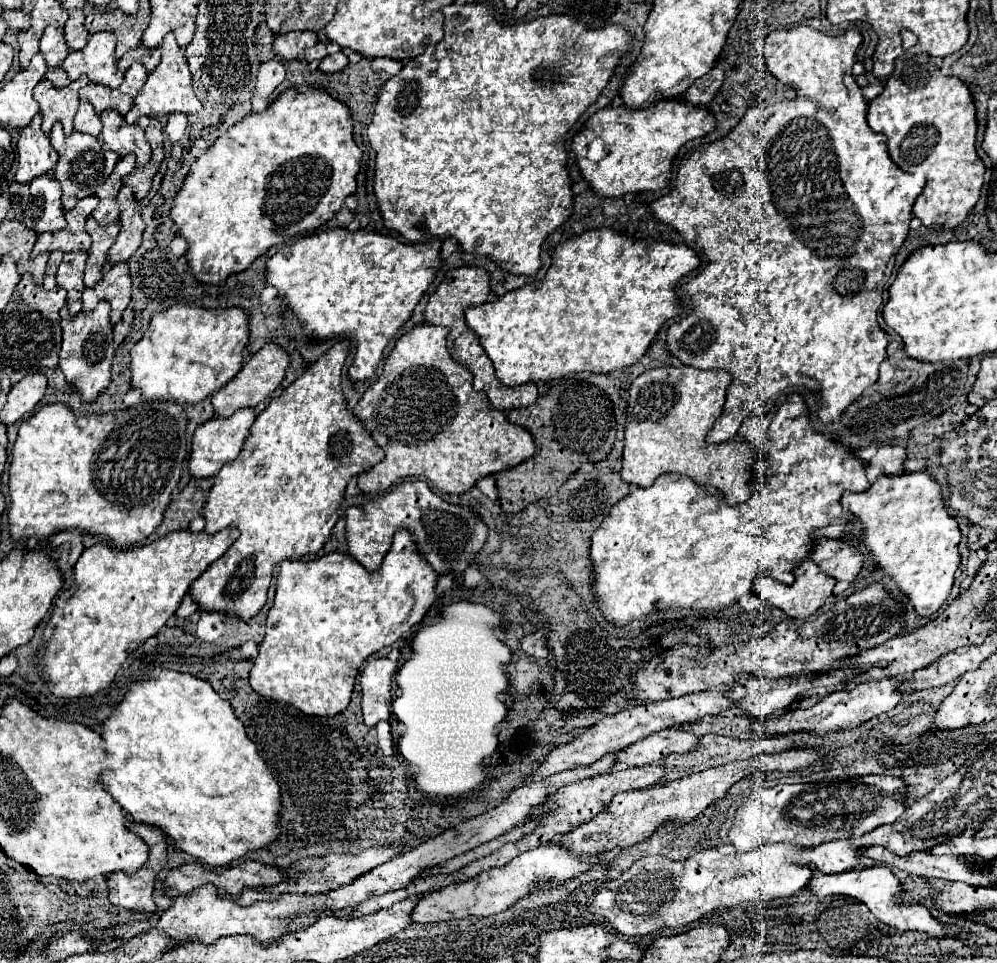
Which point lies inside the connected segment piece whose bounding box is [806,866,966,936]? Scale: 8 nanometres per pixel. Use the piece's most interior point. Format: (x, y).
(877, 887)

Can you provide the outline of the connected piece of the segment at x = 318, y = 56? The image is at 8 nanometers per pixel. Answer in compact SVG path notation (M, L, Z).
M318 42L316 46L312 46L312 48L306 48L306 52L302 54L302 58L304 58L306 62L312 62L312 60L322 60L326 54L328 54L328 52L326 52L326 44Z

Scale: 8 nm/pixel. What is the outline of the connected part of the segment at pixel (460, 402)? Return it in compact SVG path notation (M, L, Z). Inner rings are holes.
M420 324L404 332L398 338L396 346L390 350L382 376L374 384L370 384L362 400L356 404L354 414L362 418L366 428L376 438L378 446L382 446L382 450L386 452L386 458L380 464L370 468L370 472L366 470L360 474L358 488L362 492L382 494L406 478L426 478L440 492L464 494L480 478L518 466L536 452L530 432L522 426L508 422L504 412L490 408L484 392L474 390L472 372L450 358L446 334L446 326L430 324Z

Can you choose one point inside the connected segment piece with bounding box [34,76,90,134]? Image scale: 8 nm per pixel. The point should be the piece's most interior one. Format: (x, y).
(56, 104)

